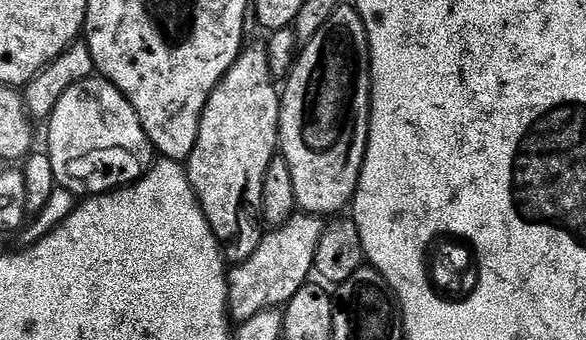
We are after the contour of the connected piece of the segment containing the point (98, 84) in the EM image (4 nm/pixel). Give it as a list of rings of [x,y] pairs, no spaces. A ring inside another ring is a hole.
[[[94,75],[67,87],[63,91],[63,99],[55,103],[55,111],[47,118],[49,125],[49,146],[47,152],[51,159],[51,171],[58,186],[71,191],[78,198],[88,199],[114,189],[132,185],[134,181],[141,180],[155,164],[155,150],[149,137],[143,131],[143,123],[139,123],[139,115],[135,107],[115,87],[100,75]]]

